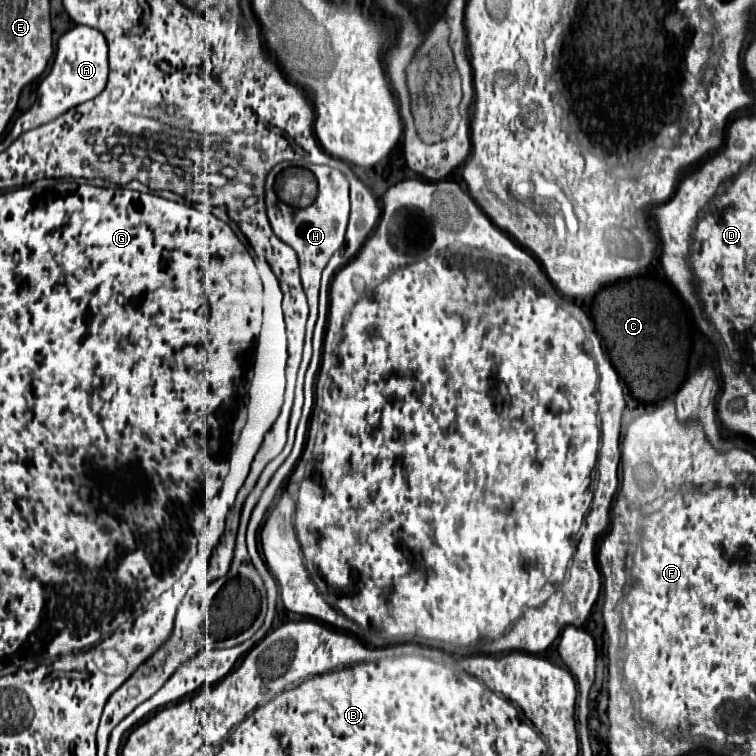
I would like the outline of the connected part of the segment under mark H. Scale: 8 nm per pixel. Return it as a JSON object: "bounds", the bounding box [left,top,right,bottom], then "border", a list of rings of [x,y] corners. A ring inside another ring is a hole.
{"bounds":[267,164,349,312],"border":[[[305,164],[305,168],[313,170],[315,178],[319,180],[317,202],[313,202],[309,210],[297,210],[297,208],[285,206],[275,196],[267,196],[267,216],[269,216],[273,232],[297,252],[297,258],[301,264],[301,282],[309,300],[309,308],[311,312],[315,312],[315,308],[319,306],[321,272],[327,266],[333,252],[339,250],[345,242],[345,228],[349,220],[349,184],[347,184],[347,178],[331,166]]]}

